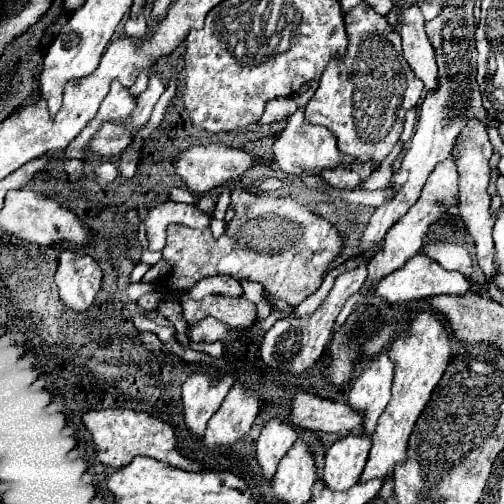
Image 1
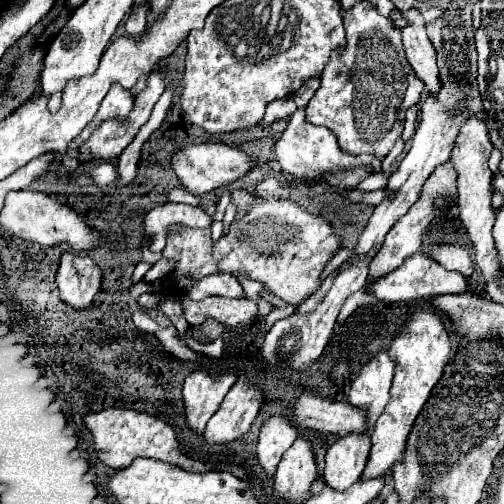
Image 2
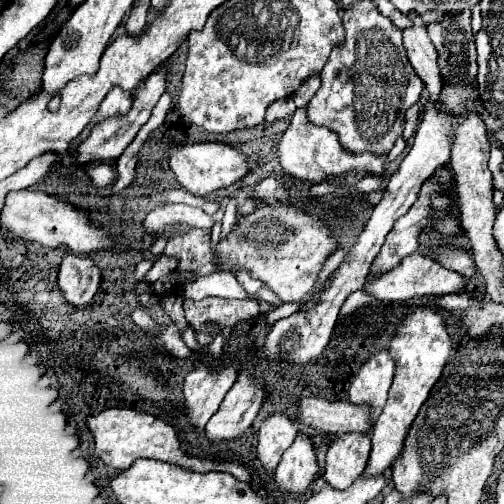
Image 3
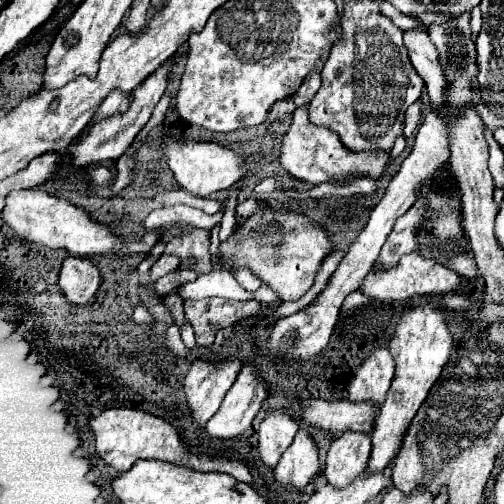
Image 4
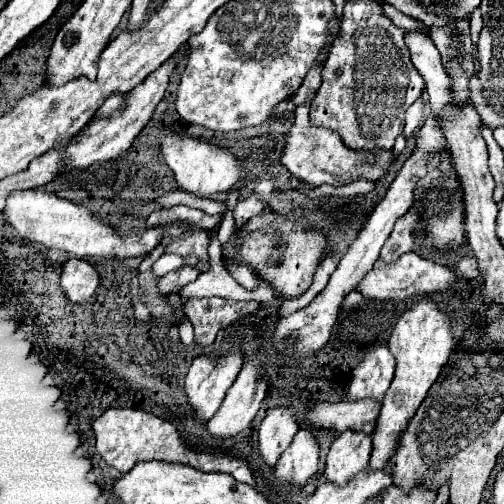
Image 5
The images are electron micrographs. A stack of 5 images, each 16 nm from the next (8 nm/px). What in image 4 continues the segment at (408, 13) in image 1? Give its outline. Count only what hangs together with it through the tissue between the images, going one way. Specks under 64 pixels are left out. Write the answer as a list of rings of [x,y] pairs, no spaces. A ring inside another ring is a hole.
[[[410,16],[416,22],[416,28],[404,30],[404,46],[408,50],[408,58],[416,68],[418,76],[426,84],[426,96],[434,108],[442,108],[444,104],[444,88],[448,80],[444,80],[442,68],[438,64],[438,52],[432,40],[428,40],[428,32],[418,16]]]

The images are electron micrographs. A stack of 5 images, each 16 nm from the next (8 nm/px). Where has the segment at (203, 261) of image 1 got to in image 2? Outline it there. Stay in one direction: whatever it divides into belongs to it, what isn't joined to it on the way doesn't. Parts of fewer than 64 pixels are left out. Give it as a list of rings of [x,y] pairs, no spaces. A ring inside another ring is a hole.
[[[234,190],[232,202],[236,202],[236,218],[228,234],[218,242],[212,240],[210,230],[170,226],[162,252],[166,260],[176,264],[170,278],[170,292],[182,296],[198,278],[210,274],[232,274],[236,278],[246,274],[248,278],[260,280],[268,292],[286,304],[300,304],[306,296],[316,292],[320,274],[342,248],[336,230],[322,216],[312,214],[292,198],[262,198]],[[246,204],[250,210],[244,210]],[[184,294],[182,308],[190,326],[196,326],[206,318],[214,318],[230,328],[250,326],[256,320],[256,304],[244,298],[234,300],[234,298],[222,298],[222,296],[208,296],[196,302]]]

